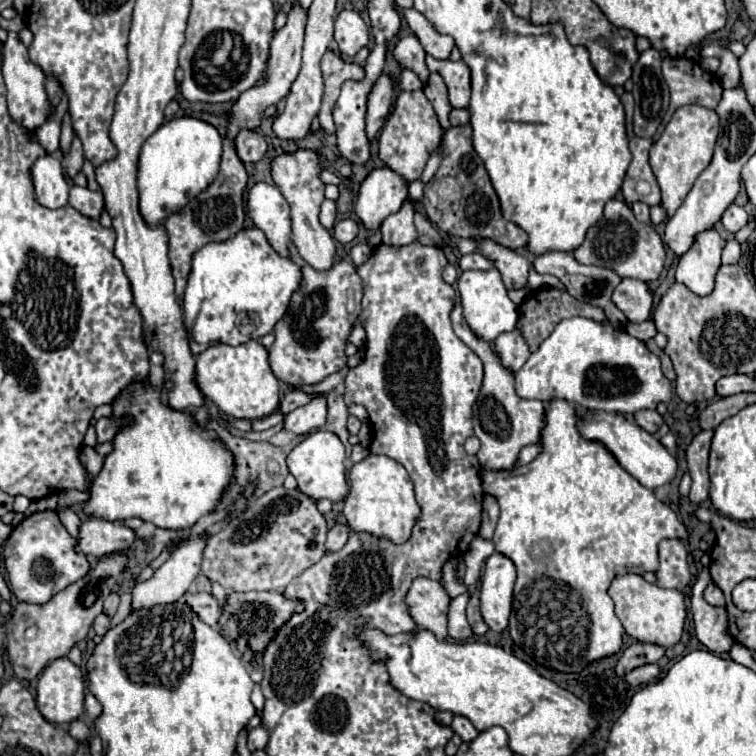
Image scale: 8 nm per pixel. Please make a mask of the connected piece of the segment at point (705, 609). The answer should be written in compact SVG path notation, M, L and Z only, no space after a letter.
M703 568L691 594L691 612L695 620L697 640L713 654L727 654L733 646L727 634L727 612L725 608L715 608L703 600L703 590L711 582L709 570Z

